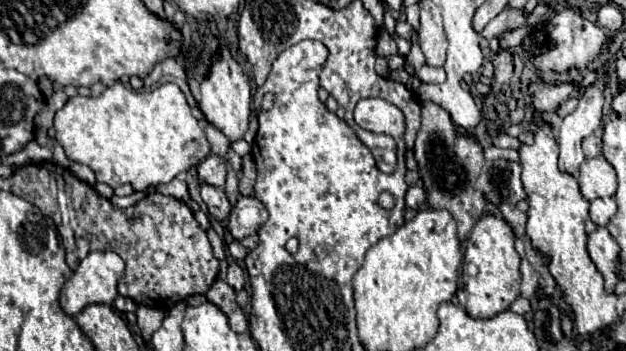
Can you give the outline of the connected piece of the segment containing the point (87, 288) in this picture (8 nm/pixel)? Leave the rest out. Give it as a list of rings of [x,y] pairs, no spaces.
[[[91,251],[79,267],[73,271],[71,279],[63,285],[63,301],[61,307],[67,315],[77,315],[83,307],[93,303],[113,303],[117,297],[117,281],[123,277],[125,263],[123,259],[113,251]]]

